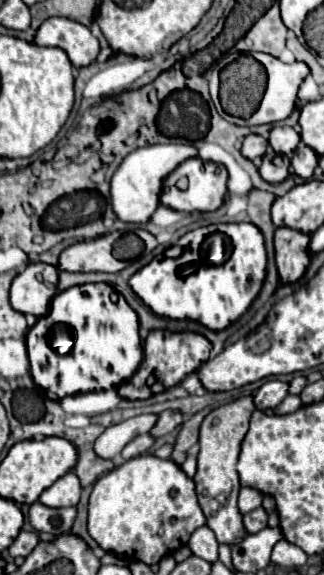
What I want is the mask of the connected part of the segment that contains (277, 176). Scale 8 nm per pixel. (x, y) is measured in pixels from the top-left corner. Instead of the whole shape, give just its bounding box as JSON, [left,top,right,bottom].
[258,148,290,184]

